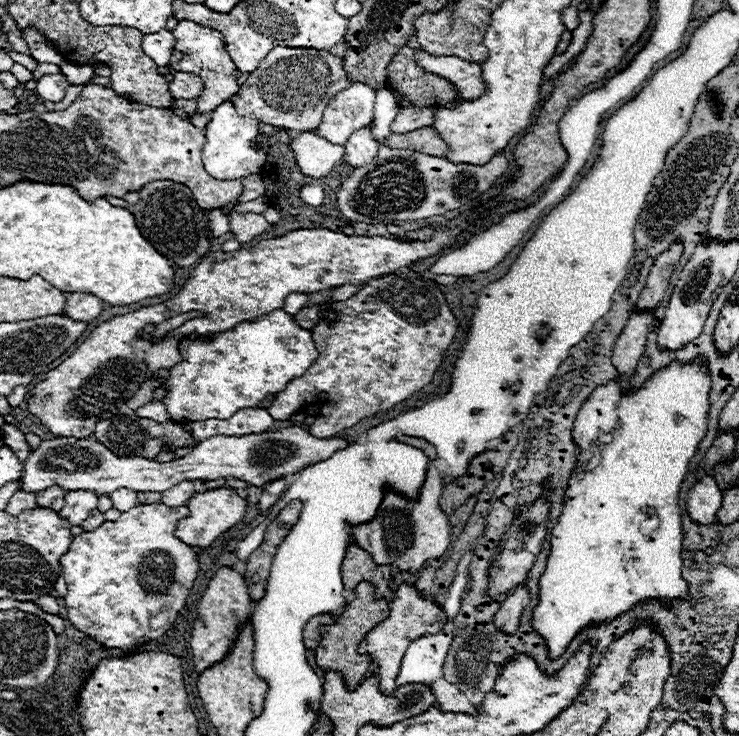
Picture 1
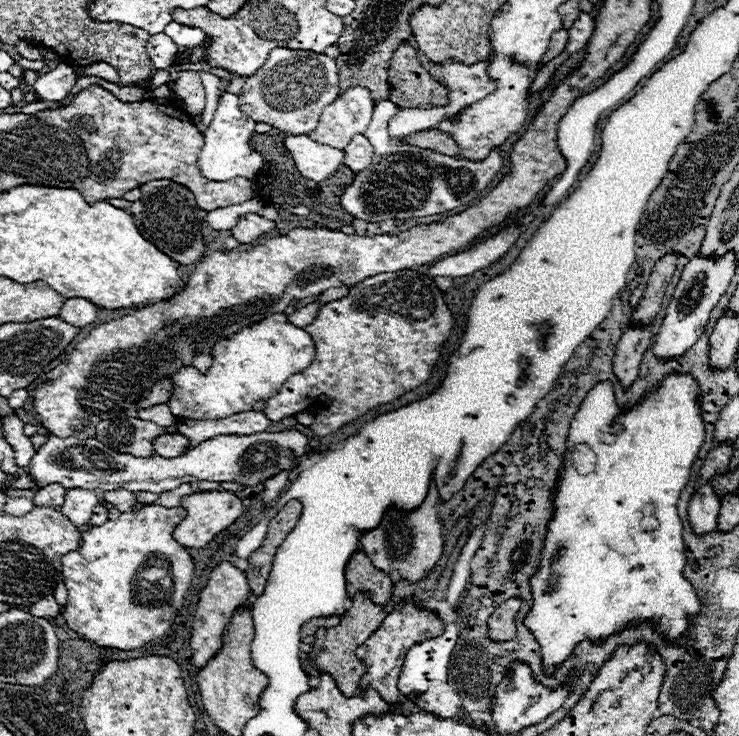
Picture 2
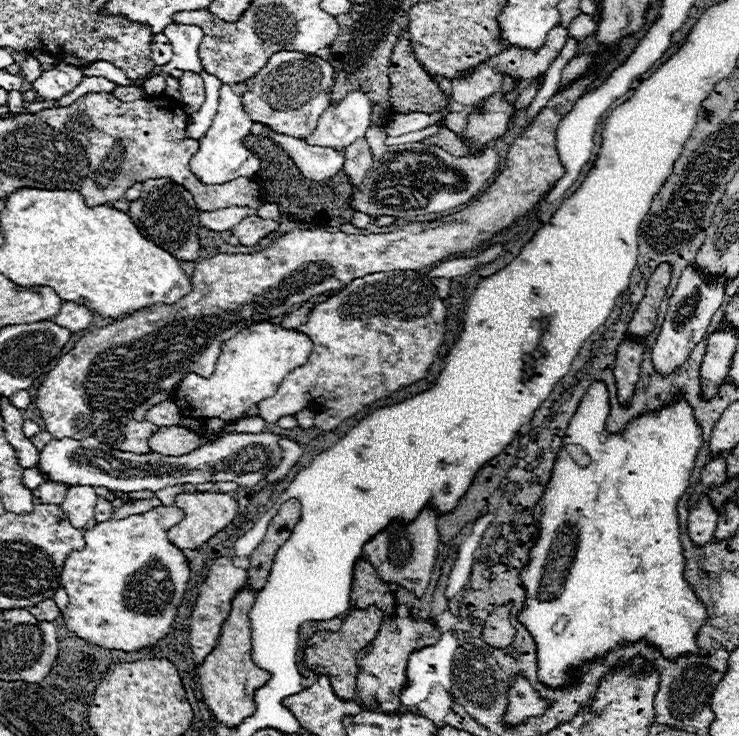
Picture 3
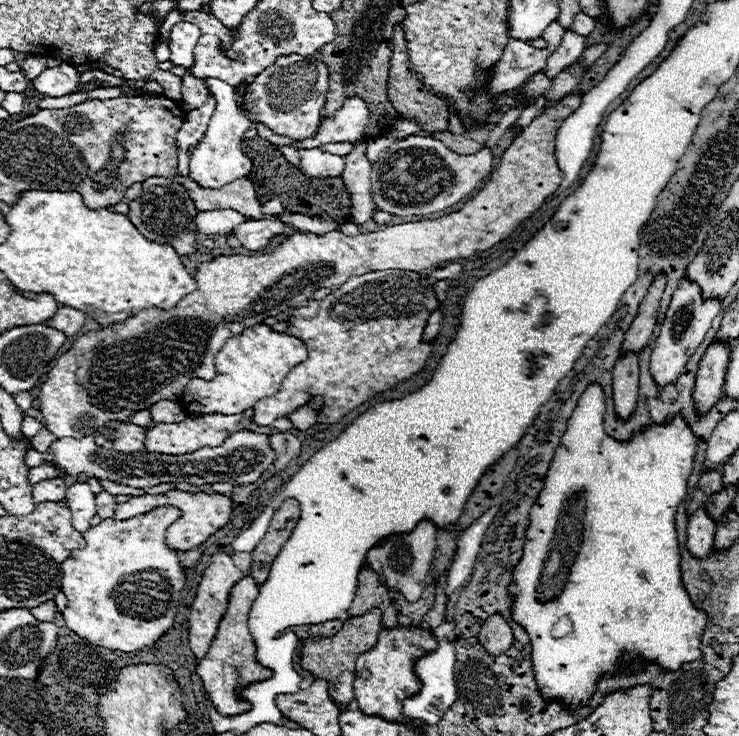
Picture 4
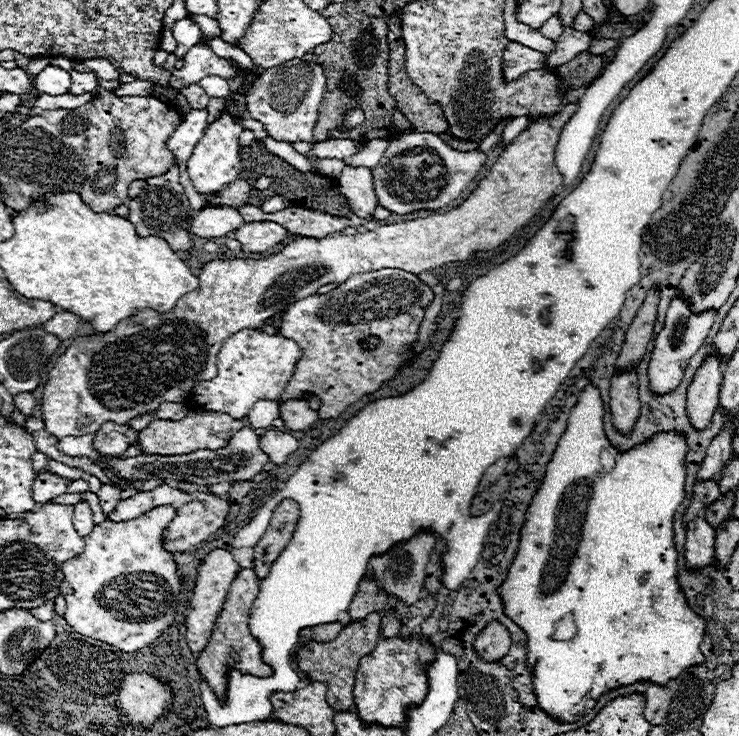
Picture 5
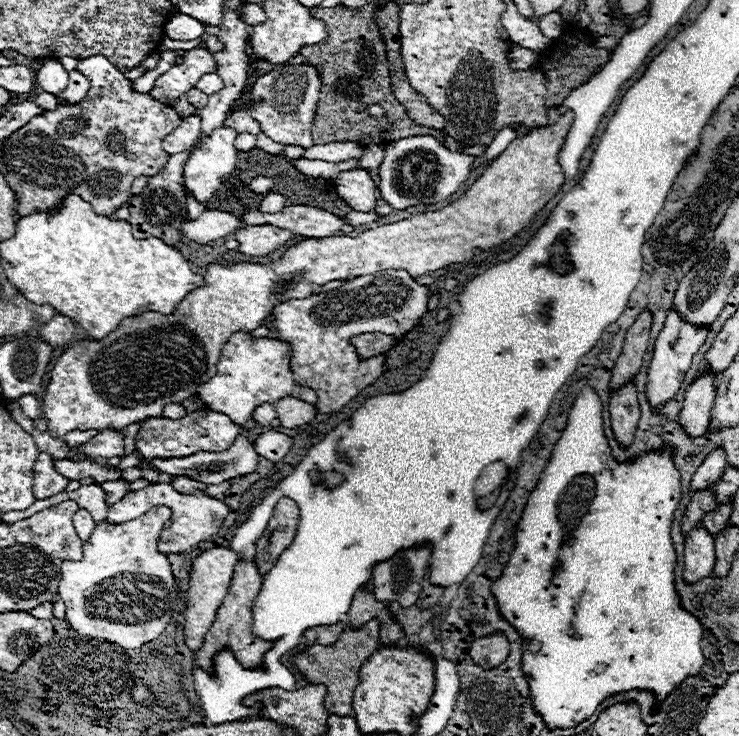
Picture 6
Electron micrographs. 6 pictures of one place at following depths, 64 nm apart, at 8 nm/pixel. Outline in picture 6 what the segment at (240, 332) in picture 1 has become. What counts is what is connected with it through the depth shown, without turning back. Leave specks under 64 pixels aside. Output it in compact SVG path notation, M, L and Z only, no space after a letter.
M234 334L230 342L226 342L226 346L222 348L216 376L198 388L198 396L212 412L226 414L238 426L246 426L246 422L252 418L254 410L260 404L274 404L286 396L316 404L316 392L306 386L300 386L294 380L288 366L288 358L290 346L286 342L270 338L254 340L250 338L250 334Z

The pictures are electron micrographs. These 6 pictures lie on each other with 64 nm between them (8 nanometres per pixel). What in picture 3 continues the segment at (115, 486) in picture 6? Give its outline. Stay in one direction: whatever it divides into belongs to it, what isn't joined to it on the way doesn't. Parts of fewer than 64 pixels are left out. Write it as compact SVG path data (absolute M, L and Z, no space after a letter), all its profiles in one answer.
M100 496L98 498L98 502L96 502L96 520L98 522L102 522L102 520L108 520L110 516L112 516L112 512L114 512L114 508L112 508L112 502L108 502L104 496Z

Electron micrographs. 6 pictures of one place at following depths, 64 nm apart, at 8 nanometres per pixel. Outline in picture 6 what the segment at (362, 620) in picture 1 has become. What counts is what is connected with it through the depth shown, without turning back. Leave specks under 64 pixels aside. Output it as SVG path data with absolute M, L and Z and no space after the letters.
M370 620L360 630L342 632L340 638L330 646L314 644L290 658L290 662L300 670L300 674L308 680L308 684L324 684L328 688L328 694L324 700L324 708L328 714L336 714L336 716L352 714L352 696L354 696L354 688L358 686L358 672L362 668L362 662L366 662L380 646L378 630L380 630L378 622Z

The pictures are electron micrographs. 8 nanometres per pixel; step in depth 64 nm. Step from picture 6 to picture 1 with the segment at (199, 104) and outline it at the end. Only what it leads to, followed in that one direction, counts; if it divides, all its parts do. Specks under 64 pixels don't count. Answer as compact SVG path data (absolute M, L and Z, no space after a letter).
M176 72L174 80L170 82L170 92L174 94L174 98L194 100L194 98L200 98L202 90L204 90L202 78L192 72Z

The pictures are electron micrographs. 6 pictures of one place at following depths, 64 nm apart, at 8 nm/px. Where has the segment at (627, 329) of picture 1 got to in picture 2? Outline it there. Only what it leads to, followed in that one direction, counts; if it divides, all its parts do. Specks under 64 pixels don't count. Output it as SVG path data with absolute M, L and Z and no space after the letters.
M630 326L622 334L620 342L616 344L614 374L620 380L620 384L624 386L624 390L628 390L628 386L632 386L634 380L638 378L642 354L652 344L650 338L652 338L650 326L646 326L646 328L642 328L642 326Z

